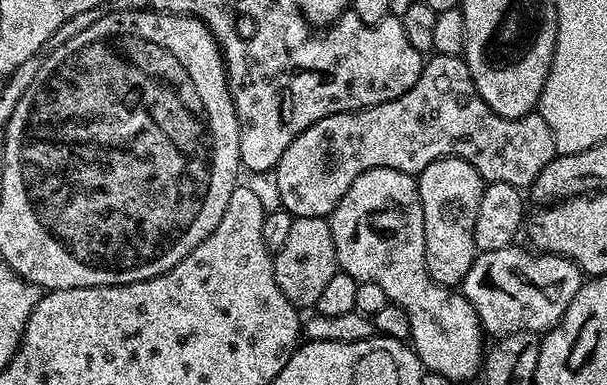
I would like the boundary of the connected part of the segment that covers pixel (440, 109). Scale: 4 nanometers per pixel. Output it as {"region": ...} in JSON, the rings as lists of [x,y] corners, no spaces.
{"region":[[[433,53],[424,60],[419,81],[415,81],[415,85],[411,85],[407,93],[383,105],[375,105],[362,111],[323,117],[318,123],[299,133],[299,137],[295,137],[291,145],[287,145],[275,170],[282,208],[290,215],[302,219],[332,215],[339,201],[343,201],[343,193],[351,189],[351,181],[376,167],[420,173],[436,159],[456,157],[466,159],[481,174],[485,183],[509,183],[512,187],[529,189],[532,188],[535,177],[543,173],[543,169],[556,154],[557,147],[553,144],[551,129],[547,129],[547,121],[543,121],[539,113],[530,113],[518,119],[499,117],[499,113],[495,113],[487,105],[487,101],[479,97],[479,89],[475,89],[471,69],[462,56]]]}

